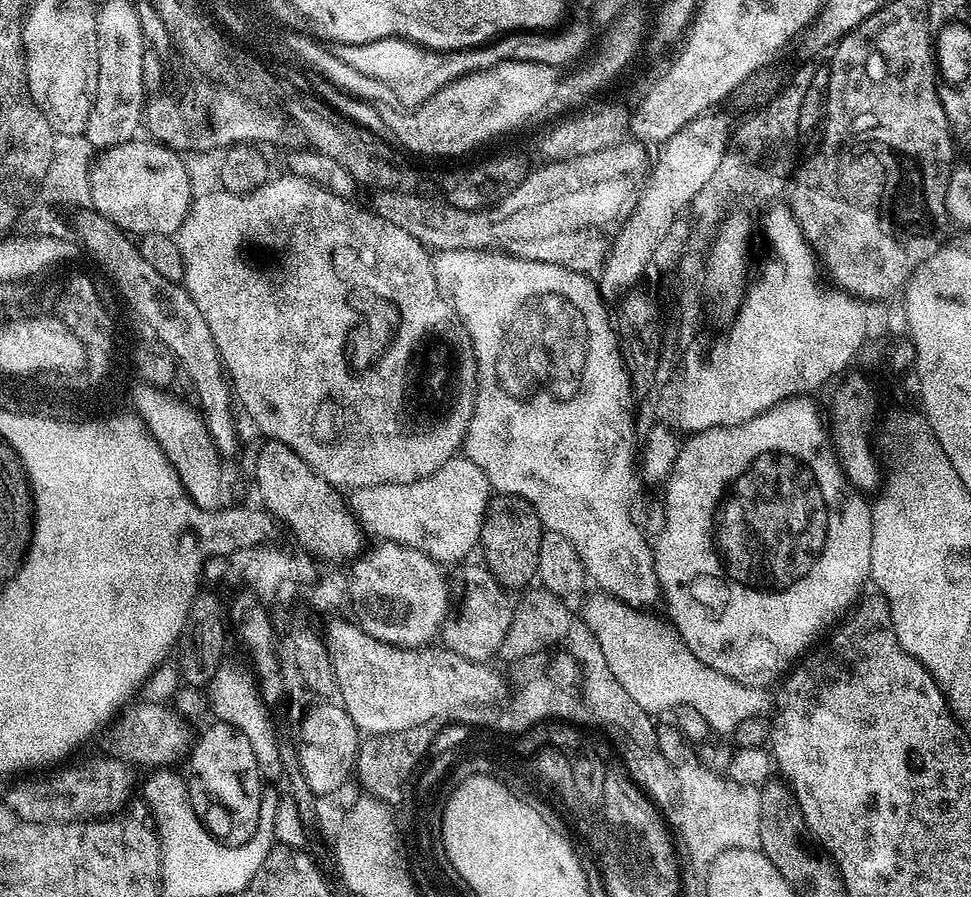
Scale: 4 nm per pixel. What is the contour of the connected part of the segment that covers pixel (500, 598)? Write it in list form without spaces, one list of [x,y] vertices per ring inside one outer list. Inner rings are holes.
[[[477,564],[470,565],[464,572],[464,581],[460,584],[460,605],[457,608],[455,605],[450,619],[445,623],[442,640],[444,636],[443,643],[452,651],[462,654],[462,658],[488,662],[492,660],[491,656],[499,653],[502,638],[506,638],[506,630],[510,630],[514,600],[508,597],[511,595],[487,566]]]

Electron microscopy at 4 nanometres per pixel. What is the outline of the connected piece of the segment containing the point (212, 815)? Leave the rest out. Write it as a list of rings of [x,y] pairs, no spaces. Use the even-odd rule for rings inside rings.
[[[212,722],[212,725],[197,740],[195,737],[187,753],[187,760],[187,801],[192,804],[197,818],[218,843],[229,844],[231,847],[242,846],[258,826],[259,796],[262,787],[262,777],[258,762],[255,761],[254,751],[250,748],[250,742],[238,729],[228,724]]]

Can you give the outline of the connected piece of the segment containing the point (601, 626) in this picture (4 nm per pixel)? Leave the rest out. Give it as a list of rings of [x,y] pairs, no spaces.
[[[592,594],[587,599],[588,605],[584,608],[587,631],[596,635],[602,654],[606,654],[606,666],[610,666],[622,690],[626,690],[642,710],[657,714],[667,708],[689,707],[702,714],[711,731],[726,734],[732,734],[737,724],[747,718],[764,716],[771,711],[772,696],[767,689],[746,686],[706,666],[683,643],[672,644],[639,609],[608,596]]]

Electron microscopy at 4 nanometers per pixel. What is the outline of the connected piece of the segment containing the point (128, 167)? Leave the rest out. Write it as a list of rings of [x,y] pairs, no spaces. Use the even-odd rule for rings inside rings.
[[[133,138],[125,144],[103,149],[95,157],[88,173],[91,207],[122,231],[137,237],[146,234],[171,236],[180,231],[194,199],[185,157],[164,144],[140,139]]]

